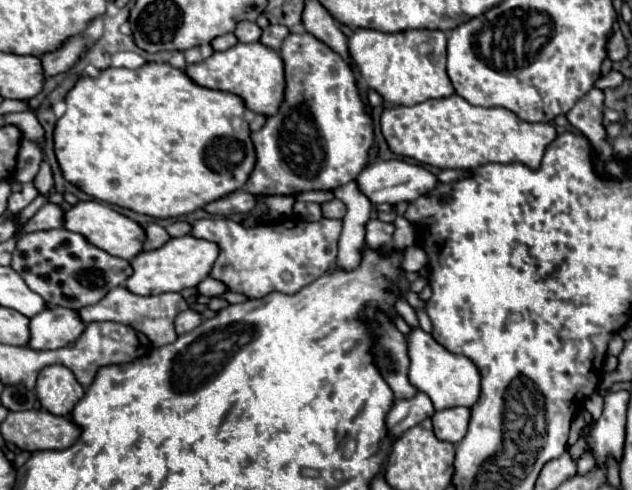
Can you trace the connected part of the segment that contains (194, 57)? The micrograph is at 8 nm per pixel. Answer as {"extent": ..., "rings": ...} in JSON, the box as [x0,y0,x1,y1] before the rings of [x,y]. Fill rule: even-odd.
{"extent":[184,46,212,64],"rings":[[[196,46],[196,48],[190,48],[190,50],[184,52],[188,64],[202,62],[202,60],[206,60],[210,54],[212,54],[212,48],[210,48],[210,46]]]}

